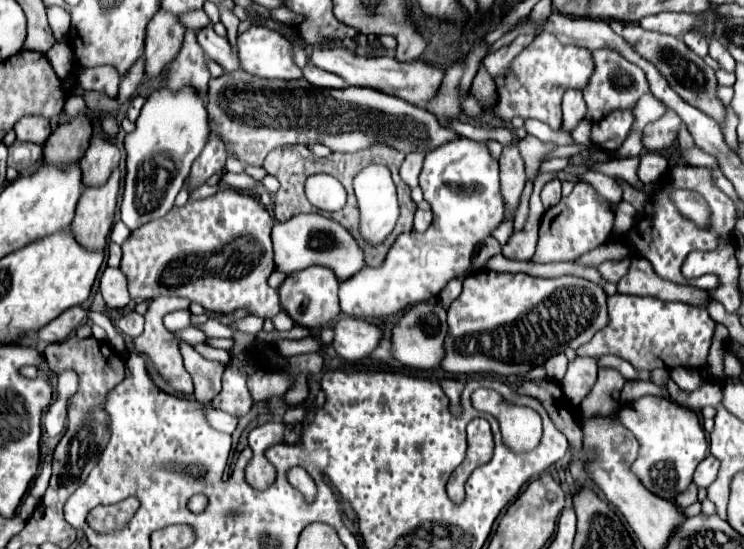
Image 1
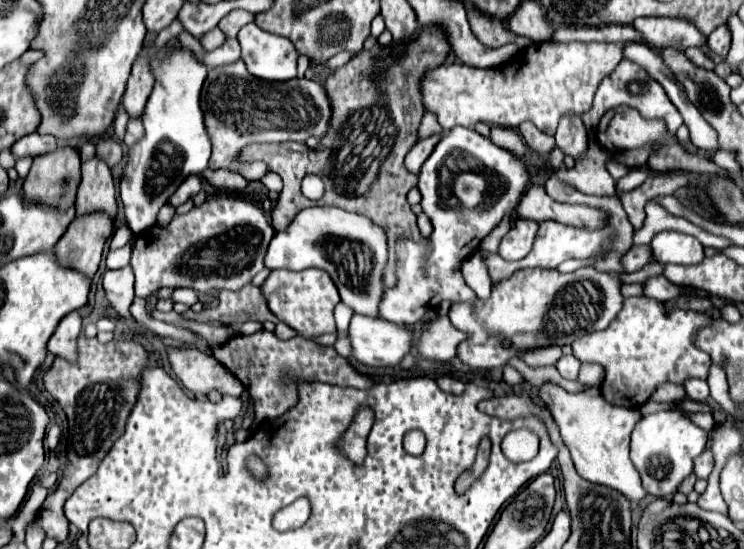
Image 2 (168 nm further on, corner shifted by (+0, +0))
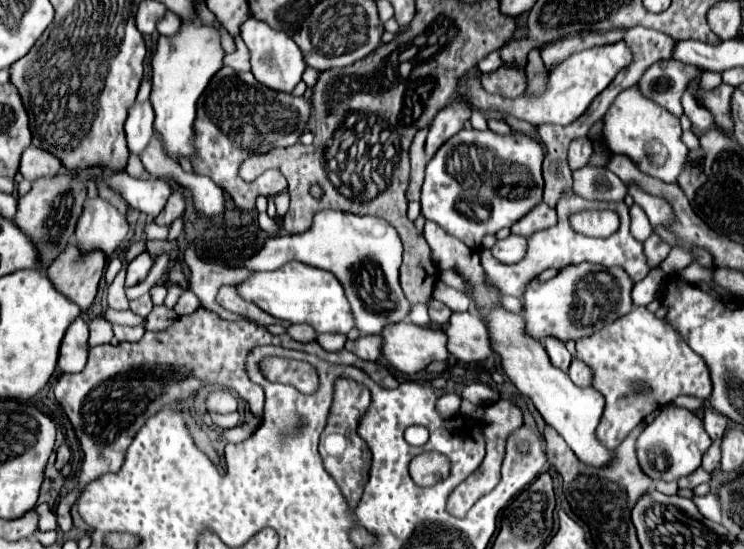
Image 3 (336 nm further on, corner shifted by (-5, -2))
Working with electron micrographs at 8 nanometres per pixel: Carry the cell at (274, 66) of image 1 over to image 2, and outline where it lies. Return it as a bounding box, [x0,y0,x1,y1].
[238,23,298,81]

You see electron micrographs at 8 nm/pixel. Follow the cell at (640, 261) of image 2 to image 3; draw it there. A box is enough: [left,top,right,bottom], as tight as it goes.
[643,235,671,267]

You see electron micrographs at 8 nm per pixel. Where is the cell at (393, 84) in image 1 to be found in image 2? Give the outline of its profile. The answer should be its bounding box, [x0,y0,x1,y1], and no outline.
[420,41,622,135]

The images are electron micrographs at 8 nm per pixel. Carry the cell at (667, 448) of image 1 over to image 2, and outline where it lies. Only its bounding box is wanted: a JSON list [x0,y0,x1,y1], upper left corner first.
[632,409,708,501]

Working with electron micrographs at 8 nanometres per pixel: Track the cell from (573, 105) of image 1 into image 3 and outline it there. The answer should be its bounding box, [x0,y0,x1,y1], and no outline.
[569,137,593,171]

